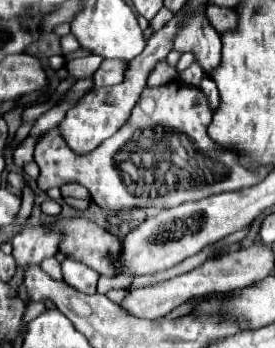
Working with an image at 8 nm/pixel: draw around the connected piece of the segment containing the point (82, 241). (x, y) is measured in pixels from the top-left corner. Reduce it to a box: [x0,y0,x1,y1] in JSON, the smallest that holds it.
[57,217,121,275]

